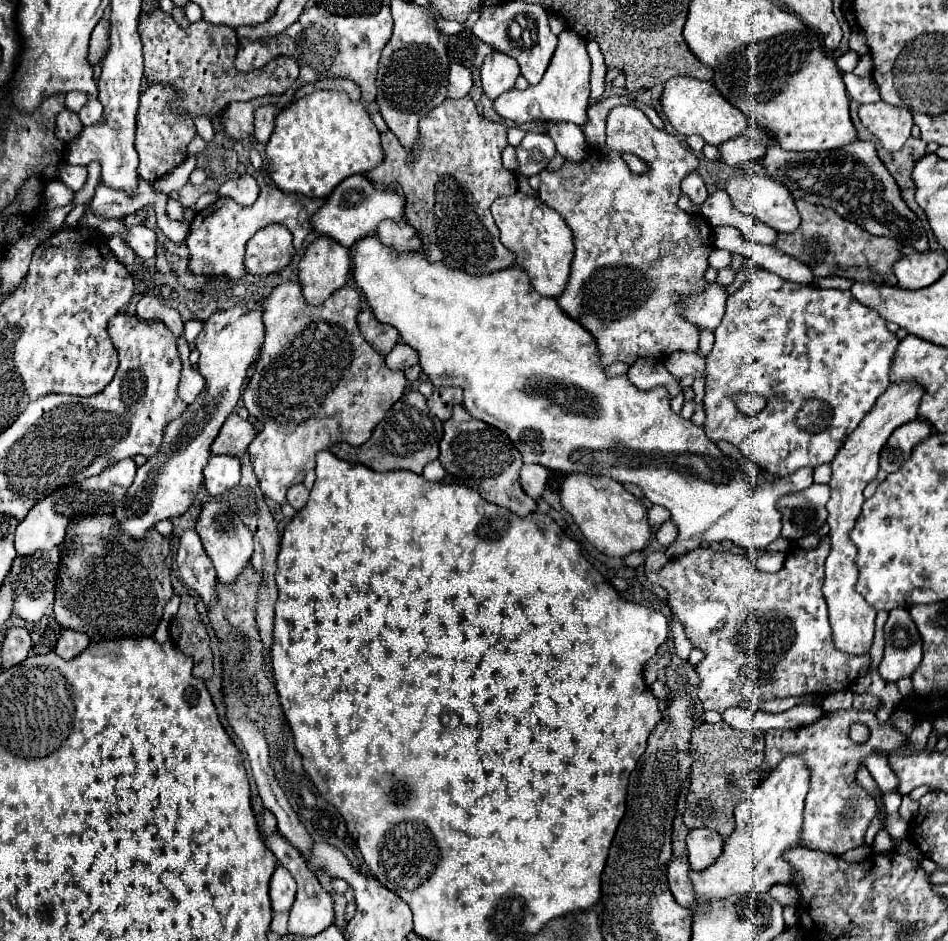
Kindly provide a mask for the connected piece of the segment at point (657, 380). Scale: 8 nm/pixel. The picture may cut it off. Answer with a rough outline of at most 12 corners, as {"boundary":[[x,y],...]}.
{"boundary":[[639,358],[627,376],[641,390],[665,386],[683,392],[659,358]]}

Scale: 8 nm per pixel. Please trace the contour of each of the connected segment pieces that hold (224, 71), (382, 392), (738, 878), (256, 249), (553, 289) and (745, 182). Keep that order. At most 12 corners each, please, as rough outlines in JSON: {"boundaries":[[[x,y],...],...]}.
{"boundaries":[[[143,14],[147,82],[179,90],[179,112],[219,116],[231,102],[285,94],[281,56],[237,72],[236,31],[181,28]],[[353,286],[265,300],[243,402],[265,498],[363,444],[407,380],[359,332]],[[801,754],[737,804],[695,902],[793,882],[809,768]],[[283,226],[259,230],[245,250],[249,274],[273,274],[293,258]],[[533,194],[491,204],[501,242],[543,296],[569,280],[573,234]],[[733,176],[735,210],[791,234],[801,222],[787,186],[769,176]]]}

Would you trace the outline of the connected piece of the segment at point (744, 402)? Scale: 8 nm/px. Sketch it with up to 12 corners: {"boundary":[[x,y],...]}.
{"boundary":[[741,394],[737,406],[749,416],[759,414],[767,400]]}

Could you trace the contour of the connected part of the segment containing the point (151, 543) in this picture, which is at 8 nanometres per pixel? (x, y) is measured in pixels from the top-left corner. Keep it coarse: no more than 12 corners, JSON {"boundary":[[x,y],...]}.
{"boundary":[[71,526],[55,620],[91,642],[151,636],[173,596],[165,536]]}

